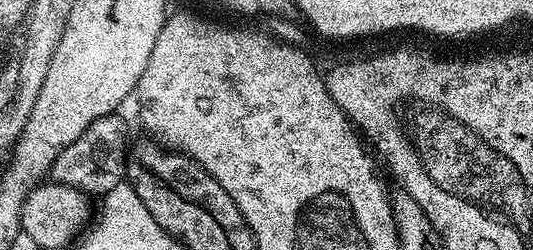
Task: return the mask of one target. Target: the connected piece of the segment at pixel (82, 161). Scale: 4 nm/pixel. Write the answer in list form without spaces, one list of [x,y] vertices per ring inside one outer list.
[[[114,113],[99,117],[99,121],[87,128],[83,137],[79,137],[79,141],[71,141],[71,145],[67,145],[67,149],[55,157],[49,169],[52,182],[74,187],[90,197],[104,197],[121,184],[126,178],[125,164],[131,138],[129,139],[129,131],[119,116],[120,114]]]

